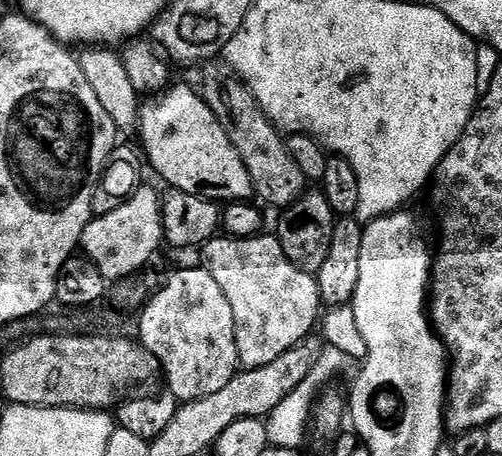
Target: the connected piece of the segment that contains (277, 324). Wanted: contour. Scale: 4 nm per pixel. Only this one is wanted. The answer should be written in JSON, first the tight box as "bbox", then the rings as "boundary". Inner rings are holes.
{"bbox":[201,234,321,369],"boundary":[[[260,234],[248,240],[219,239],[212,238],[202,245],[201,264],[217,282],[233,312],[239,364],[244,369],[260,368],[312,335],[311,327],[316,327],[321,316],[317,284],[310,275],[288,263],[274,235]]]}

